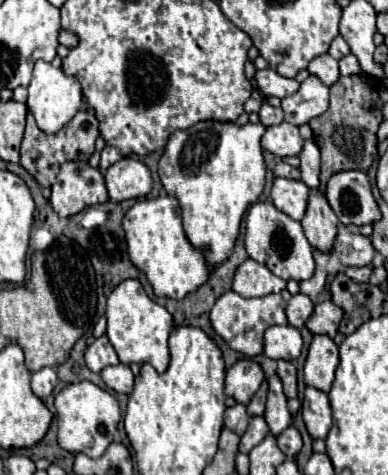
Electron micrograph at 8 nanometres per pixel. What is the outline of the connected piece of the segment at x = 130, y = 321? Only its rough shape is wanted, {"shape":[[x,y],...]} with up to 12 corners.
{"shape":[[139,279],[107,297],[121,363],[169,365],[171,313]]}

